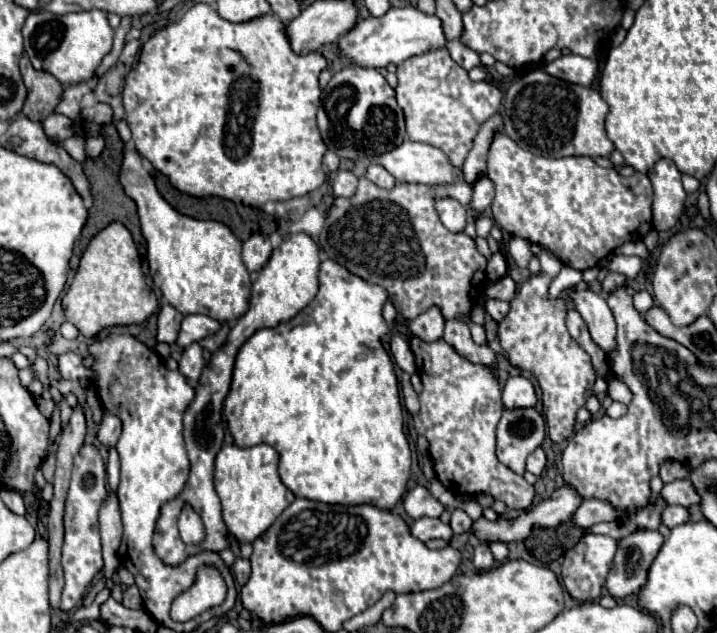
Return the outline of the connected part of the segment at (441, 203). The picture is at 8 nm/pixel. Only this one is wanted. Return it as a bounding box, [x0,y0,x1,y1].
[436,197,466,233]

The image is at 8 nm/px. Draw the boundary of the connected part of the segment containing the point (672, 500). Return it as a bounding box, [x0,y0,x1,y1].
[662,479,700,507]

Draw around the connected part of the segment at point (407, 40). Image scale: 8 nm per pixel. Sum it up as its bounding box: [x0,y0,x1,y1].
[338,5,448,67]

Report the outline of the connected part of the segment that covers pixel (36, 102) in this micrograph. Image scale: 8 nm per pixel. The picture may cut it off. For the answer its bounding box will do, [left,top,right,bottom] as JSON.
[20,53,64,121]

